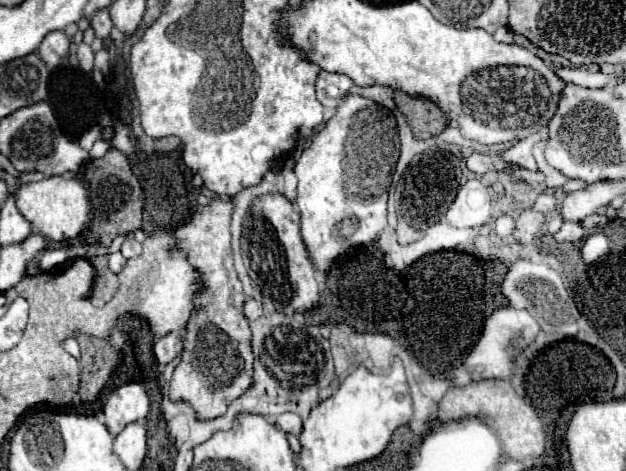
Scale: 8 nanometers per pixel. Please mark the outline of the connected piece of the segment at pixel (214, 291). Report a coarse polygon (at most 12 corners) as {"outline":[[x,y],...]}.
{"outline":[[232,203],[174,231],[200,271],[170,399],[202,419],[252,385]]}

